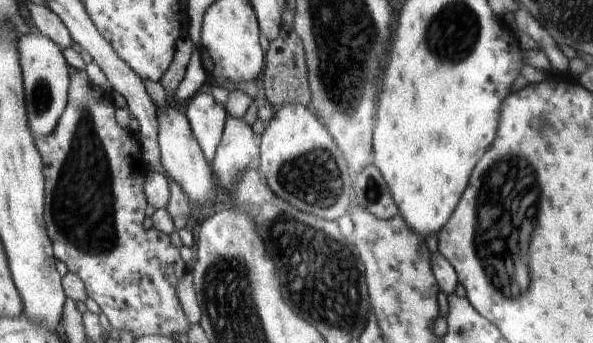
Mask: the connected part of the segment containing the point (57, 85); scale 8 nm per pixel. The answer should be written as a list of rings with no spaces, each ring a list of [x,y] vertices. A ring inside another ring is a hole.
[[[34,29],[19,38],[17,50],[24,76],[24,102],[27,107],[29,130],[32,130],[35,139],[37,136],[49,136],[68,107],[69,68],[62,54],[63,50],[52,39]]]

